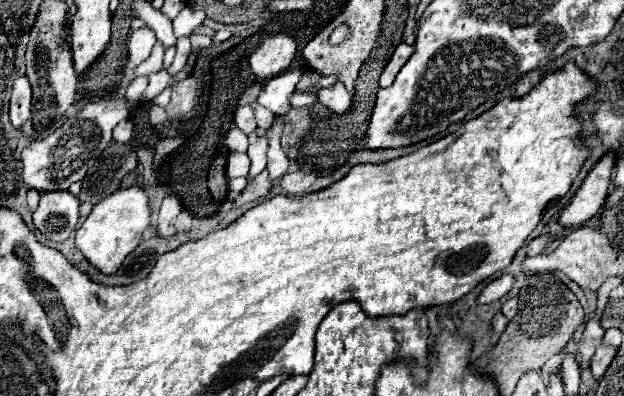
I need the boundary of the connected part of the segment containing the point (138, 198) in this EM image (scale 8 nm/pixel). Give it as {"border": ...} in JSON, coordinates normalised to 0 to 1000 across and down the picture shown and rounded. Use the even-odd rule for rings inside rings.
{"border":[[[205,470],[167,495],[135,556],[135,566],[122,581],[122,621],[125,631],[154,672],[160,687],[179,692],[192,677],[199,652],[224,616],[231,581],[240,566],[240,500],[231,475]]]}

